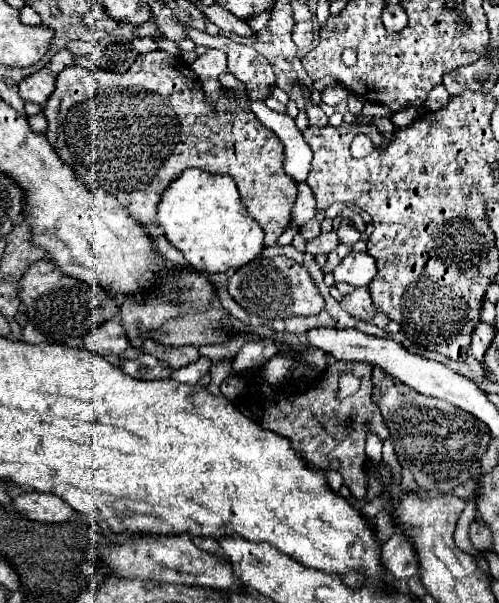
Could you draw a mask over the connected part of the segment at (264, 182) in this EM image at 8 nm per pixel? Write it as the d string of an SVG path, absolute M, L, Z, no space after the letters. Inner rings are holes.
M163 50L141 54L125 74L87 70L83 66L65 68L57 76L55 92L49 96L43 112L49 124L45 136L55 154L73 168L75 176L87 188L103 188L131 218L145 226L155 224L155 204L159 202L163 188L167 188L167 184L185 168L229 174L241 192L247 212L263 228L265 246L273 246L291 224L297 184L283 170L283 142L275 132L265 128L245 104L221 102L207 106L201 80L191 72L181 56Z

